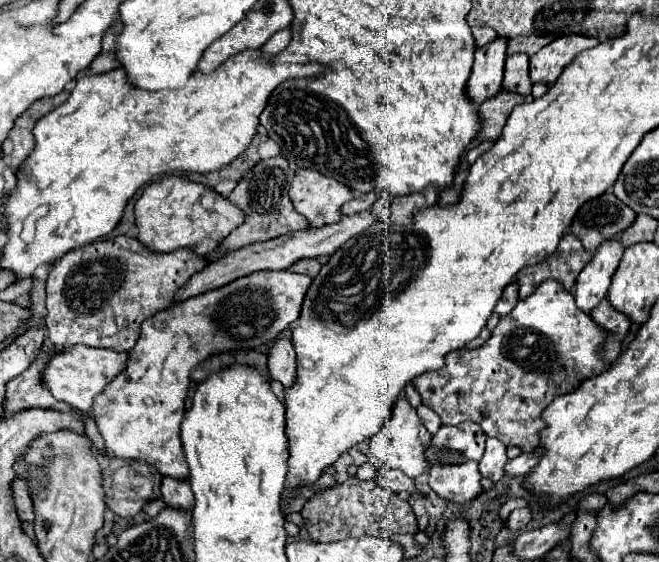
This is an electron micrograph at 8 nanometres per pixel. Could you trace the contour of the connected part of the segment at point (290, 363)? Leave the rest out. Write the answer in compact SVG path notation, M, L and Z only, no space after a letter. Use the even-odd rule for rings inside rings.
M276 340L268 350L268 374L274 380L280 380L286 388L294 384L296 352L290 340Z

